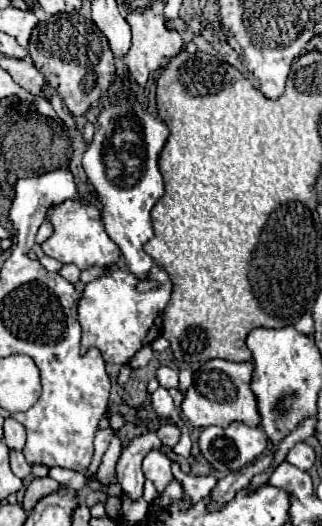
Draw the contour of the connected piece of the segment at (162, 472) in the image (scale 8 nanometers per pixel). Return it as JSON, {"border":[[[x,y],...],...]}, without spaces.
{"border":[[[149,451],[149,455],[145,455],[143,459],[143,473],[147,479],[155,481],[155,487],[161,493],[167,487],[167,483],[173,481],[171,459],[161,455],[159,451]]]}

